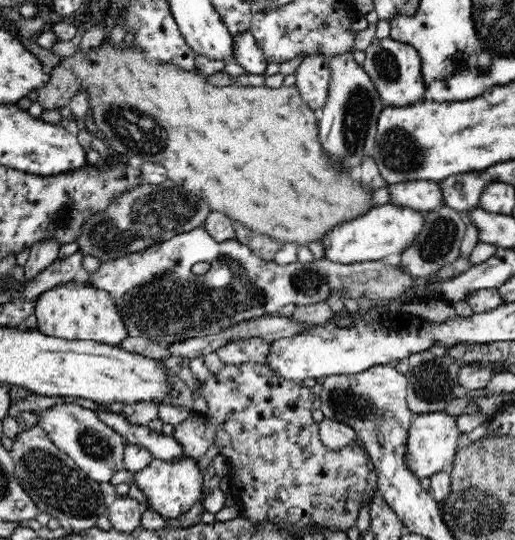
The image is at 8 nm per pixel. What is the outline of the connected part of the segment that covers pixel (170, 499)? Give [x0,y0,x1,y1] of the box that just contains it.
[133,457,207,519]

